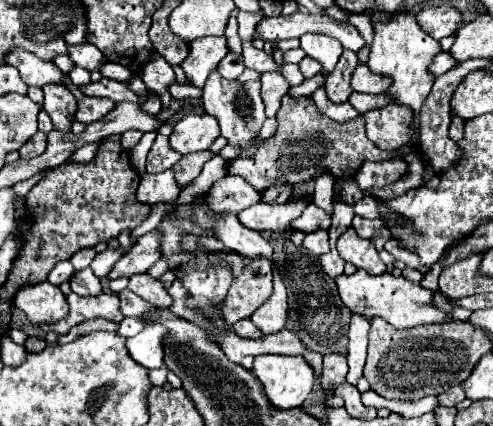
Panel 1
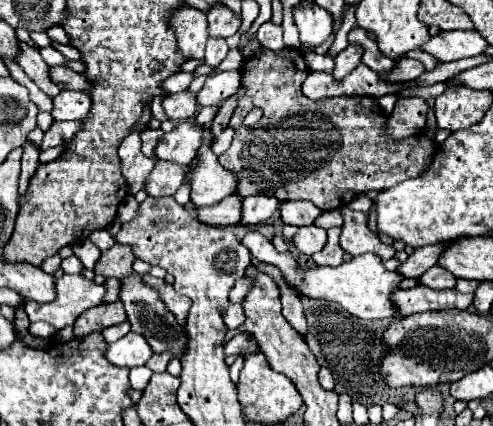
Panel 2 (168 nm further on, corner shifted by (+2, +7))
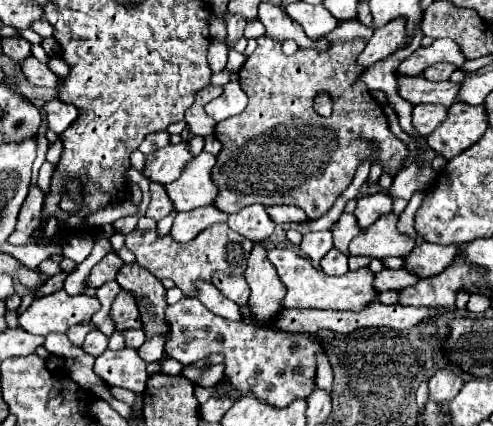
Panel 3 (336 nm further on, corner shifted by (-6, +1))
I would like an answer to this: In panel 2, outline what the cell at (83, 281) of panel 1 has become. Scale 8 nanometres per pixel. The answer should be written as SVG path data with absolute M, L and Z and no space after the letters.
M72 255L72 257L68 257L68 259L62 259L62 271L64 271L64 273L82 275L84 265L82 265L82 261L80 261L76 255Z

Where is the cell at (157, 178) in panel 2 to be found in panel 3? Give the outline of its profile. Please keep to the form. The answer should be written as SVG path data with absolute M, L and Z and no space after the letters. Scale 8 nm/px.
M150 183L150 205L148 205L146 215L154 221L160 221L166 215L170 215L170 211L172 211L172 203L168 199L168 193L166 193L164 185Z

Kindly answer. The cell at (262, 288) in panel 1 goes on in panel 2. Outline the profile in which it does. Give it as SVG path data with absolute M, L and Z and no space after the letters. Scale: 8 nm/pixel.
M244 275L244 277L240 277L240 279L234 283L234 287L232 287L232 291L230 291L230 303L242 305L248 289L252 289L252 279L250 279L248 275Z

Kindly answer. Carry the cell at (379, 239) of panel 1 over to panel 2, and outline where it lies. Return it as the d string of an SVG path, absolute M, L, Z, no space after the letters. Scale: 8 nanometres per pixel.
M358 195L354 201L348 203L348 207L354 209L354 211L360 211L360 213L366 213L366 217L368 217L370 209L372 209L372 199L366 197L366 195Z

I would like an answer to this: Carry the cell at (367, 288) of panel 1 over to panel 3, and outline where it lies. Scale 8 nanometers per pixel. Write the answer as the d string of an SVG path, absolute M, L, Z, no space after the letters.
M268 249L268 259L278 271L280 281L286 287L286 295L282 299L284 307L298 307L298 309L332 309L332 311L362 311L368 303L376 299L376 291L372 287L374 275L368 267L358 271L348 271L342 277L326 277L320 269L314 269L312 263L290 251L290 249Z

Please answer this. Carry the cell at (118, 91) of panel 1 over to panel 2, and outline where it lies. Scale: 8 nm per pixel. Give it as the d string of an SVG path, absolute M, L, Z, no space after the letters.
M52 67L50 77L52 81L56 81L56 85L60 85L60 89L78 89L78 91L92 89L92 81L88 81L84 73L76 73L70 67Z

